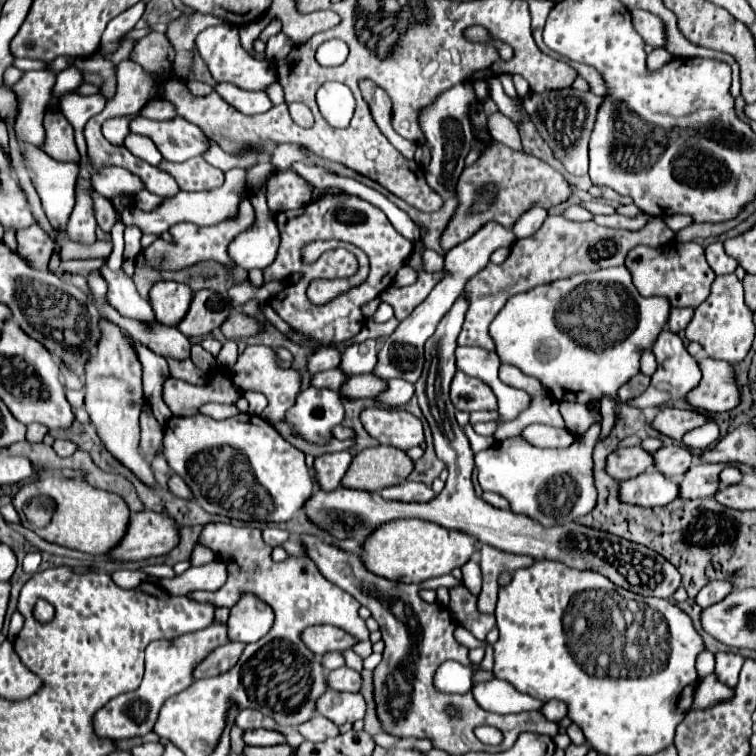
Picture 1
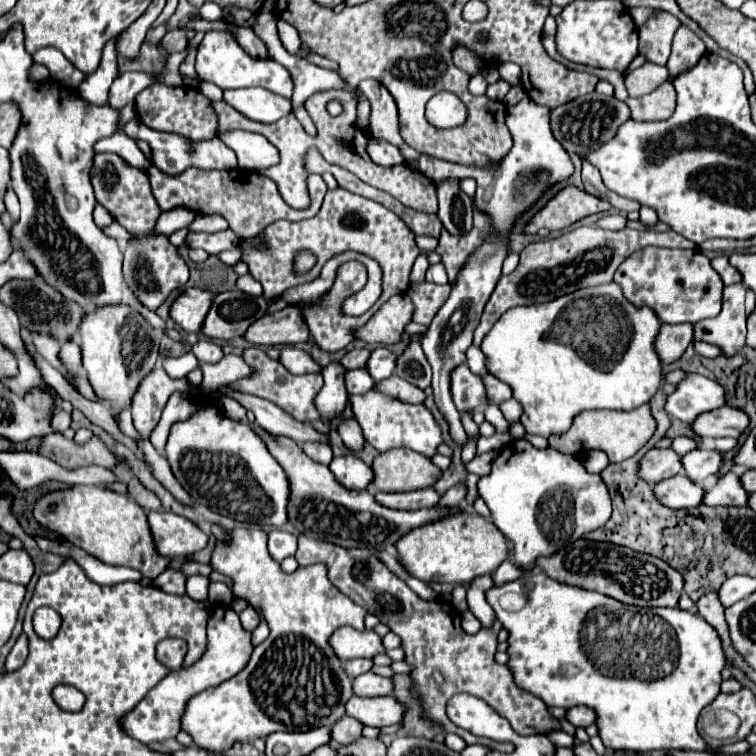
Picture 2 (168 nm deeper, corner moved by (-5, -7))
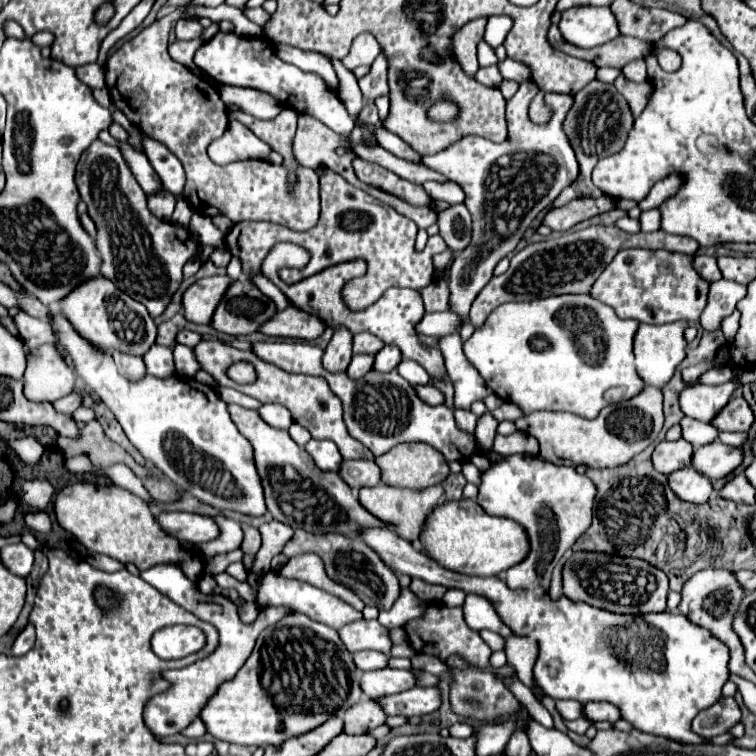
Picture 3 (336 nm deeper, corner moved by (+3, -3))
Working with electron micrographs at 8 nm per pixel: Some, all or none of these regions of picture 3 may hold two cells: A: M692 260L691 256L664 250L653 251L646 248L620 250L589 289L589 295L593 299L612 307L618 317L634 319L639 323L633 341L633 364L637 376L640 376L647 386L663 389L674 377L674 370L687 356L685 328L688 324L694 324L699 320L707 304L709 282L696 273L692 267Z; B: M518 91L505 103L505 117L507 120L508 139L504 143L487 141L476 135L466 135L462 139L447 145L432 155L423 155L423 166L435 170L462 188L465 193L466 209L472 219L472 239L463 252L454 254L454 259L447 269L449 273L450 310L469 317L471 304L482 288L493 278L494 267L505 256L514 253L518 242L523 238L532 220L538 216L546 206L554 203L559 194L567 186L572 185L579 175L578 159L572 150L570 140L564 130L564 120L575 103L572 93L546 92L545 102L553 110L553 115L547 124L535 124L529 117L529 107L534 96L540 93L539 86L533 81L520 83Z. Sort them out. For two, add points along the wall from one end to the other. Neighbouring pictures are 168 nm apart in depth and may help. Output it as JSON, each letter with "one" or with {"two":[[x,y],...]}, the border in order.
{"A":{"two":[[639,323],[661,324],[681,320],[687,324]]},"B":"one"}

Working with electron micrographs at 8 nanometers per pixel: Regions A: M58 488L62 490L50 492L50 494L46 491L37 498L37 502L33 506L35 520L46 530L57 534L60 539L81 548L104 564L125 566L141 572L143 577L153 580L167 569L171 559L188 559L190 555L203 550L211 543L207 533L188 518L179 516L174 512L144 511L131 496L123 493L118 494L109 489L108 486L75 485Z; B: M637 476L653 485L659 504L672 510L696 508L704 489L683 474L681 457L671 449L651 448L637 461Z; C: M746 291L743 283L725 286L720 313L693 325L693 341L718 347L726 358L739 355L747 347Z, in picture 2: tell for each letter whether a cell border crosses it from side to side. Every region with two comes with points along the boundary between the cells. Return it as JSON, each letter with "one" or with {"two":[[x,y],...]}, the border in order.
{"A":{"two":[[147,511],[146,520],[152,539],[152,546],[159,555],[170,559]]},"B":{"two":[[682,473],[676,473],[666,479],[661,479],[653,485]]},"C":"one"}

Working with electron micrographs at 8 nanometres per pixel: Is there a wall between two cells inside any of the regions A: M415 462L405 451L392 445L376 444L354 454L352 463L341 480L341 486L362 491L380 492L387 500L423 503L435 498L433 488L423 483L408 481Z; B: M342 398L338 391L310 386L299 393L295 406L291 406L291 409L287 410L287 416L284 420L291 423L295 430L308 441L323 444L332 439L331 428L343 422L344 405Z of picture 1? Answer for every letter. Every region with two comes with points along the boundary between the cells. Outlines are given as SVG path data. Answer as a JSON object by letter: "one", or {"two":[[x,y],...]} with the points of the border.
{"A":{"two":[[407,480],[405,479],[399,484],[386,486],[379,491]]},"B":"one"}

